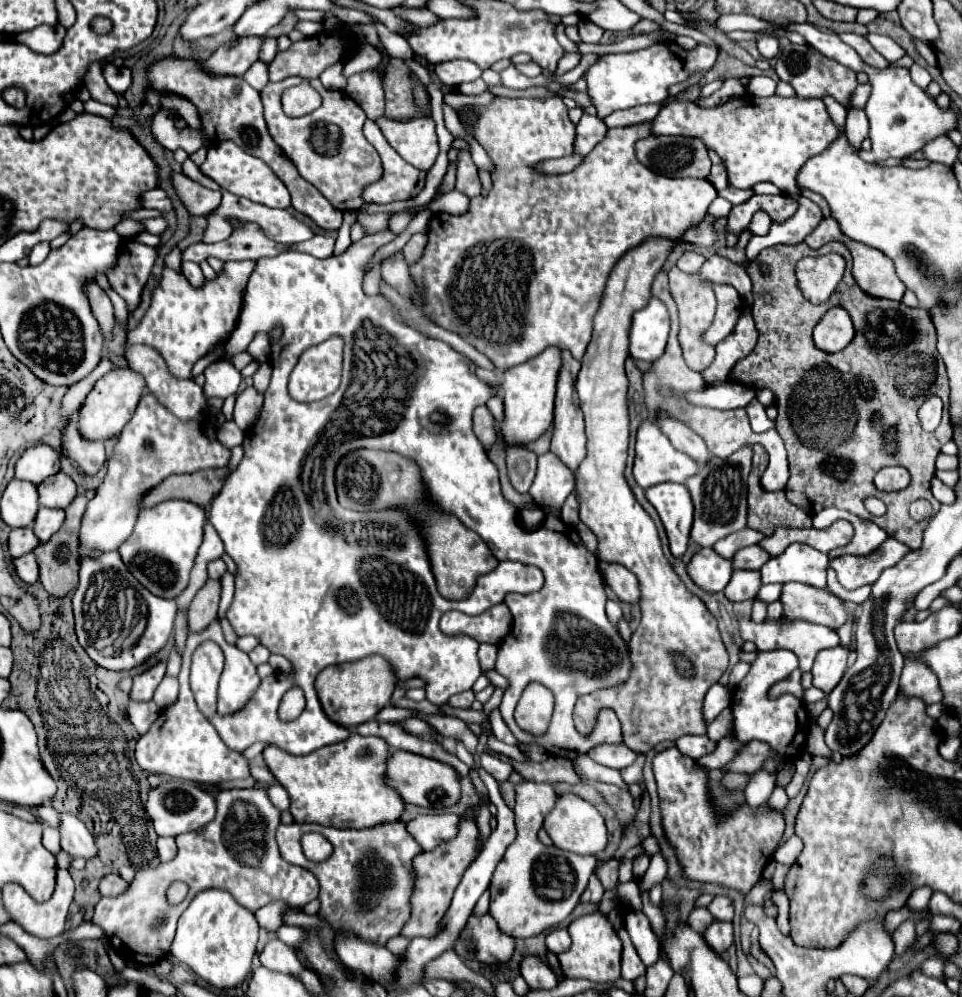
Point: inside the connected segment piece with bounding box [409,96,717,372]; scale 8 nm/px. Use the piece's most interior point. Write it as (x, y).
(535, 252)

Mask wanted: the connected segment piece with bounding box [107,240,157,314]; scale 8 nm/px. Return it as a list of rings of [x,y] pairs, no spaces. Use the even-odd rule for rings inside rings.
[[[121,240],[115,266],[107,272],[111,288],[127,302],[129,314],[139,306],[141,292],[151,276],[157,260],[157,250],[141,244],[139,240]]]

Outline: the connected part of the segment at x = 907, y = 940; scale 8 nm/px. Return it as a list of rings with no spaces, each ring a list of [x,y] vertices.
[[[905,920],[895,932],[893,932],[893,940],[895,940],[895,956],[901,956],[905,948],[909,948],[915,938],[917,938],[917,932],[915,932],[915,926],[917,922],[915,920]]]

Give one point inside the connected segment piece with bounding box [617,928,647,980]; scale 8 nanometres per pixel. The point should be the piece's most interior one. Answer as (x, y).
(631, 966)

